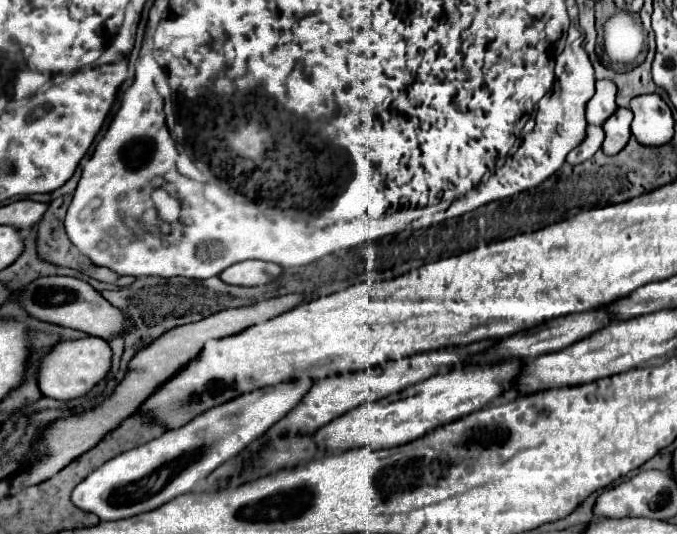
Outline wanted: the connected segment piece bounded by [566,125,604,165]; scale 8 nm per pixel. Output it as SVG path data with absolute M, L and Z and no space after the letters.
M588 125L588 127L586 127L586 137L584 137L584 141L582 141L576 149L572 149L572 151L568 153L566 161L568 161L570 165L578 165L578 163L588 161L588 159L602 147L602 141L604 141L604 131L602 131L602 127Z

